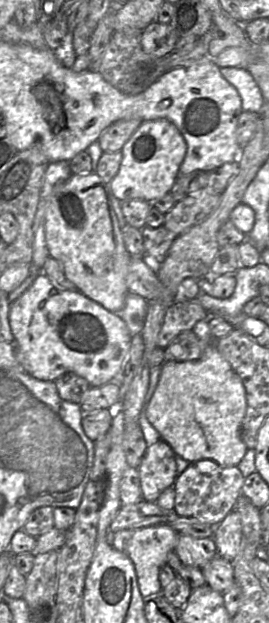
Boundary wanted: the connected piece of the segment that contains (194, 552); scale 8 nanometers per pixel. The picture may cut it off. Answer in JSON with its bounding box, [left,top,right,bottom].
[175,535,217,569]

